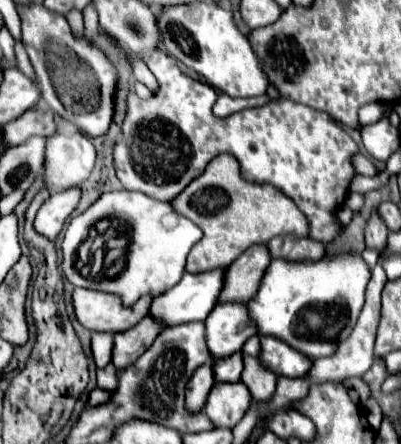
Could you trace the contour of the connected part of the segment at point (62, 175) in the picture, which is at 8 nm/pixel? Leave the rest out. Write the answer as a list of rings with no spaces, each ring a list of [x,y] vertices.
[[[82,131],[70,135],[56,133],[48,137],[42,169],[44,187],[50,193],[78,187],[82,181],[88,179],[94,167],[94,159],[94,145]]]

